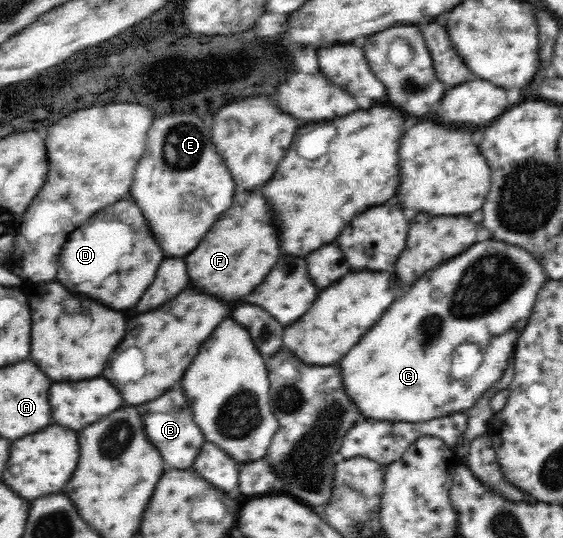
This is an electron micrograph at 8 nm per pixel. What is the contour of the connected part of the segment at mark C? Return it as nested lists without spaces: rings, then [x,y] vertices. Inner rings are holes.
[[[490,239],[473,244],[459,256],[425,272],[338,362],[344,393],[359,414],[377,422],[429,422],[465,412],[501,378],[537,293],[547,281],[538,260],[518,246]],[[461,344],[476,344],[482,354],[481,364],[468,379],[452,376],[453,355]]]

